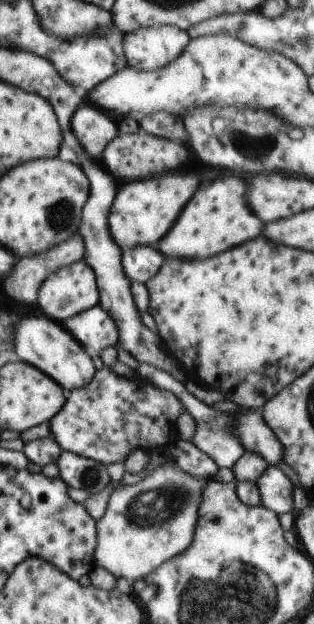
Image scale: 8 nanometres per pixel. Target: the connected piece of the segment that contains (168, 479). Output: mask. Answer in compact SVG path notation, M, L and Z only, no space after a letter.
M173 463L172 466L158 468L136 485L120 487L119 484L114 484L106 511L96 521L97 545L93 554L96 566L105 568L116 578L125 578L132 585L140 578L145 579L169 558L184 552L193 539L201 490L207 482L204 479L194 479L188 473L178 470Z

